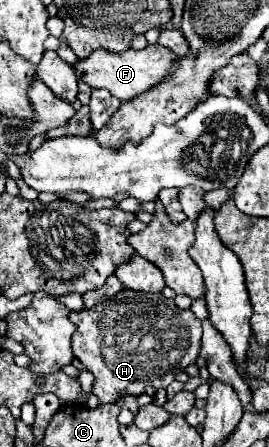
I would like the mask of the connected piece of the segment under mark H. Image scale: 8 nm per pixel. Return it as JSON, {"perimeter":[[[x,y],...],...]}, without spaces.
{"perimeter":[[[122,290],[100,306],[72,312],[70,320],[76,324],[74,356],[94,374],[94,394],[100,402],[116,402],[122,394],[138,396],[148,386],[166,388],[200,354],[202,322],[162,294]]]}

